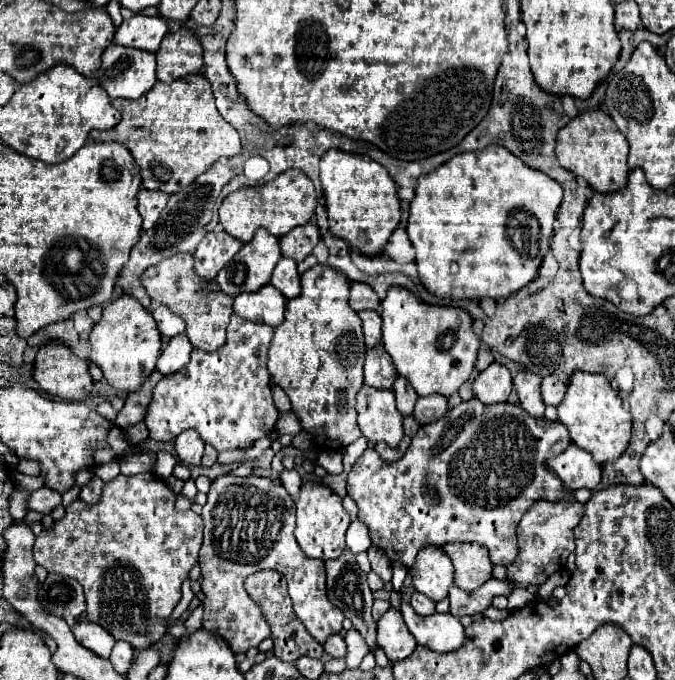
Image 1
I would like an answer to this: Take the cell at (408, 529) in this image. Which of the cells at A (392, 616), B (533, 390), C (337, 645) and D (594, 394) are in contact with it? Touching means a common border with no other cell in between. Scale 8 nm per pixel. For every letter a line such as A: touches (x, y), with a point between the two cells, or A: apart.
A: apart
B: touches (528, 413)
C: apart
D: touches (566, 429)

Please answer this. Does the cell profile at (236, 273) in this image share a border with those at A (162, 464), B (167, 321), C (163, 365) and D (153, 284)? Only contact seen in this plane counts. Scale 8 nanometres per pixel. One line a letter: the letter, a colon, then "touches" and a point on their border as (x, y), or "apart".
A: apart
B: apart
C: apart
D: touches (221, 290)

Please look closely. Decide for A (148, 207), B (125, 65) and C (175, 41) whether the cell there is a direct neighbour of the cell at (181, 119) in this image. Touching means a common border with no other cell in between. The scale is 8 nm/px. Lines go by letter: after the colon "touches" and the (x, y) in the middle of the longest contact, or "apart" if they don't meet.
A: touches (156, 189)
B: touches (138, 97)
C: touches (178, 78)

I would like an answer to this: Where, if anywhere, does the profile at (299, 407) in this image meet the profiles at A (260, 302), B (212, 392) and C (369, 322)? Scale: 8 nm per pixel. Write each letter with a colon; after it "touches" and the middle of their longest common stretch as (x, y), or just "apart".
A: touches (283, 315)
B: touches (267, 357)
C: touches (361, 329)

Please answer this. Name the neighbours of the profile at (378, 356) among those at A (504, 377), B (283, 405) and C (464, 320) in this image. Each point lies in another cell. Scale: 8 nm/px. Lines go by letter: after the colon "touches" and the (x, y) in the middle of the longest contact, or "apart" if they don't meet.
A: apart
B: apart
C: touches (390, 357)

